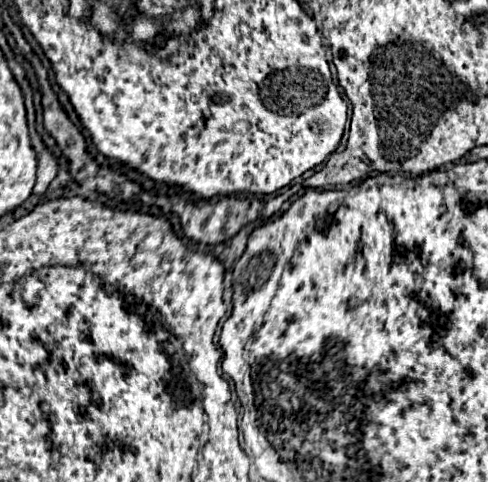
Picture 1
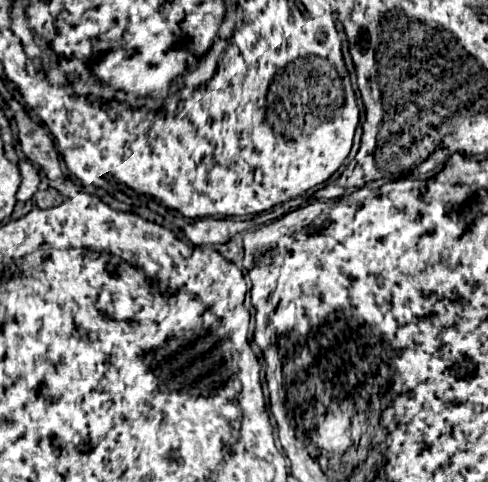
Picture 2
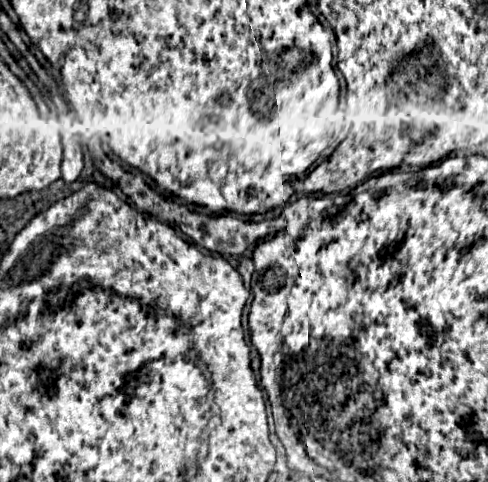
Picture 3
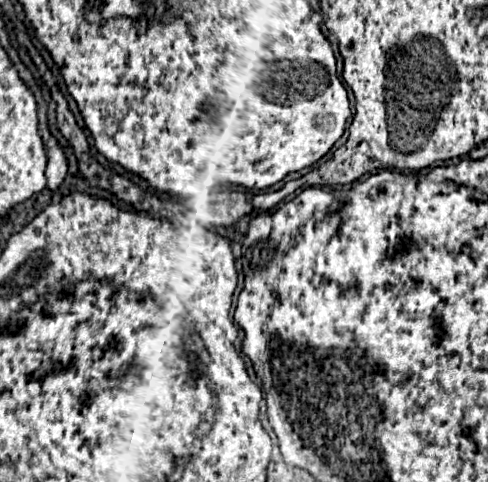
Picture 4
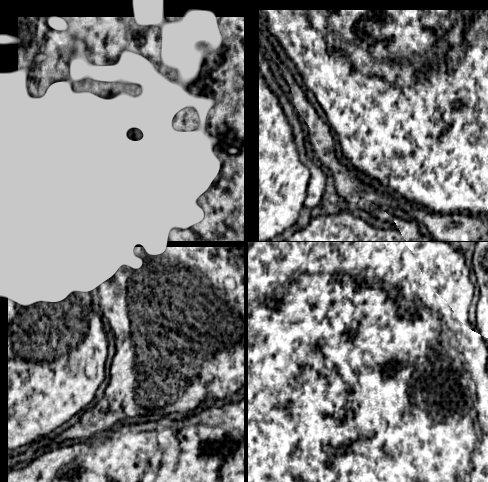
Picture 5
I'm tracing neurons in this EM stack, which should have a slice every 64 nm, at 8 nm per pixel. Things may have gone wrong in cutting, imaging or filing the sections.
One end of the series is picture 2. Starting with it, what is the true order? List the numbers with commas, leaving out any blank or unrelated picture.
2, 5, 1, 4, 3

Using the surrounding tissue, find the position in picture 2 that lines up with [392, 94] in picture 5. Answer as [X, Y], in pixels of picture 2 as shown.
[129, 104]

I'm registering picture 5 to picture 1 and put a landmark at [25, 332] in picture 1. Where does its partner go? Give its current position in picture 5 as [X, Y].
[286, 345]

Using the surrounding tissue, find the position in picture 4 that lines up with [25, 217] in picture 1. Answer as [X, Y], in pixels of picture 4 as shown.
[40, 219]

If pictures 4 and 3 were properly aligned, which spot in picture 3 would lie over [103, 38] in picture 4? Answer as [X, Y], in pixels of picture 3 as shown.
[100, 50]

